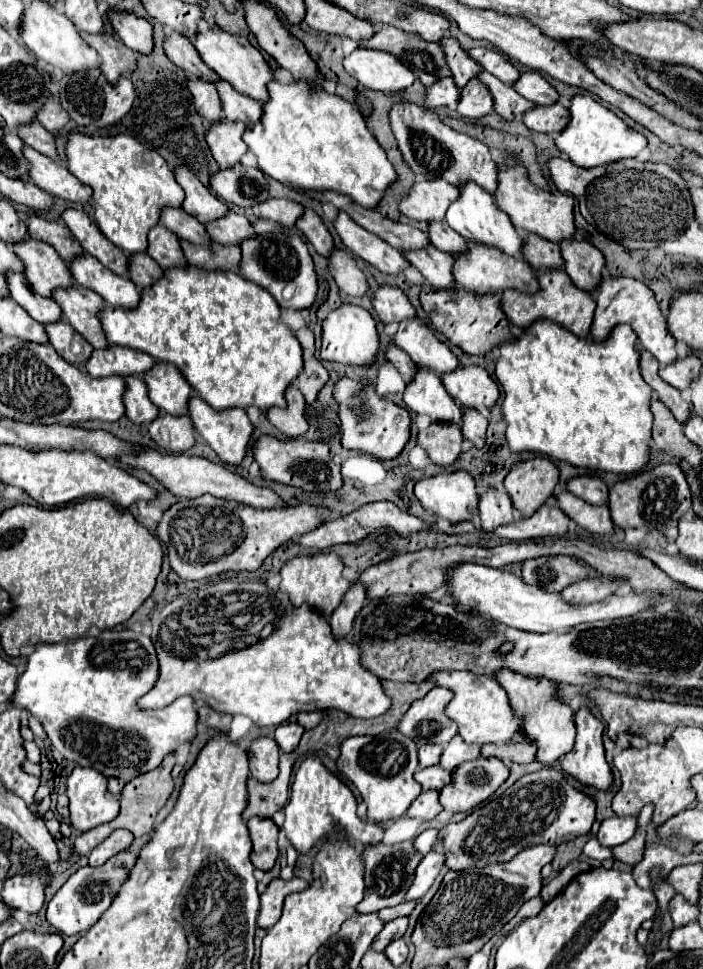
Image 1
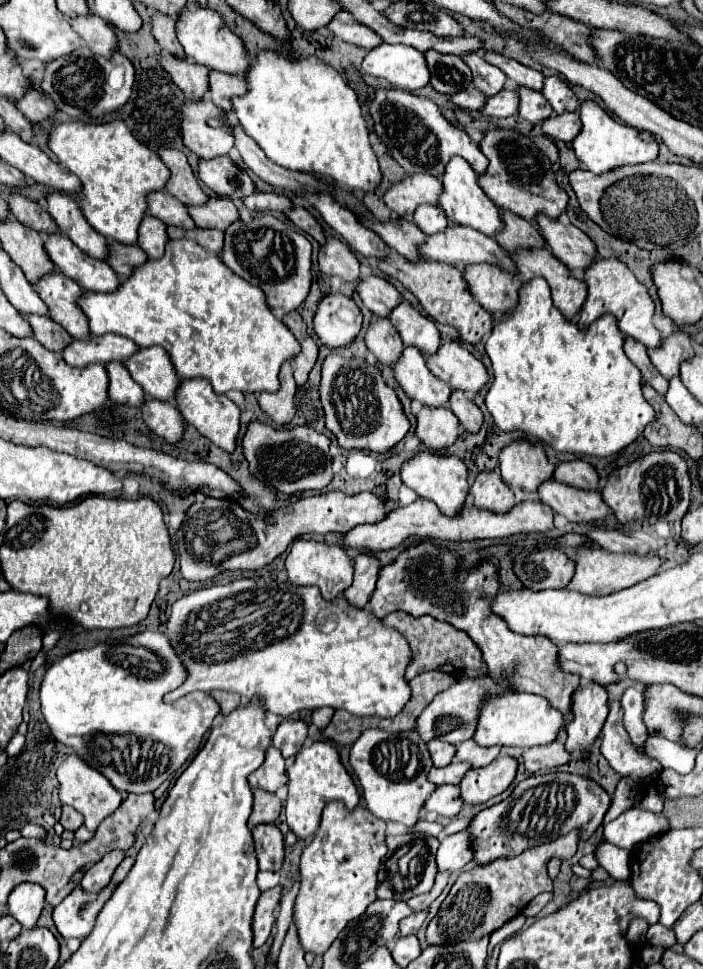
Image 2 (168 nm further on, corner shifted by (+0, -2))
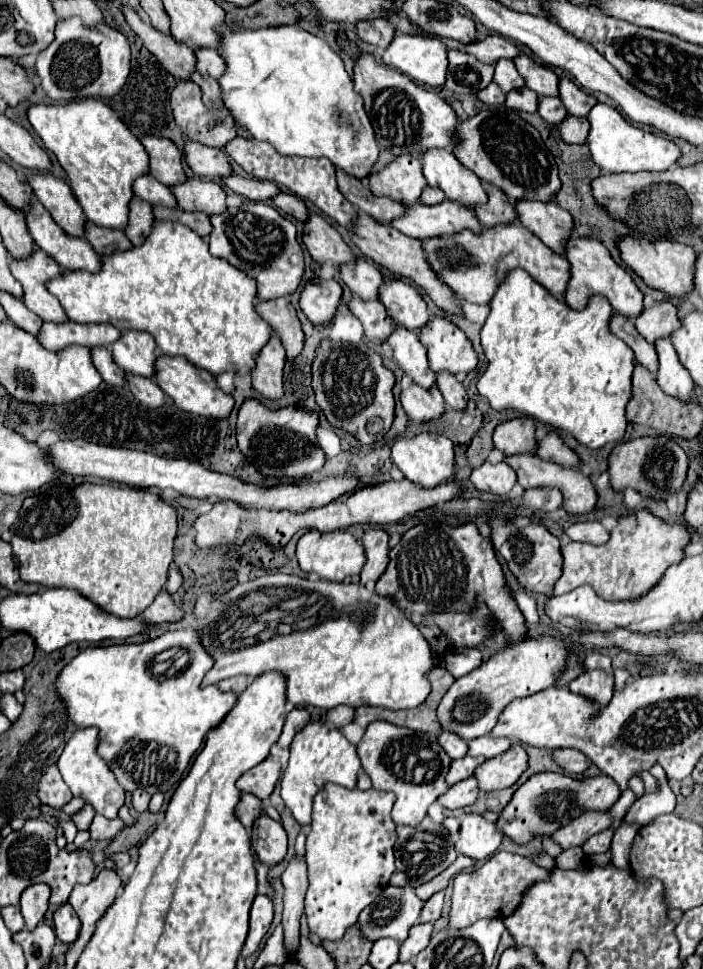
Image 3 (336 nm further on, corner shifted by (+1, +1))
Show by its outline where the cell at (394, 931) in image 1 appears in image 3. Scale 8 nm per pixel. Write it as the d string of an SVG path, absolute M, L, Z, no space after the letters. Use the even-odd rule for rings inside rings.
M444 891L432 895L424 907L422 907L422 913L420 913L420 923L434 923L438 917L440 917L440 909L442 909L442 903L444 903Z

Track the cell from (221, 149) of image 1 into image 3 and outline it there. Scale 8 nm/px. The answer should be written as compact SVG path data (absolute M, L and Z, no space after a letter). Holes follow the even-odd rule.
M178 81L172 91L174 121L184 137L208 147L224 147L236 137L234 119L224 111L208 111L202 107L202 89L194 81Z

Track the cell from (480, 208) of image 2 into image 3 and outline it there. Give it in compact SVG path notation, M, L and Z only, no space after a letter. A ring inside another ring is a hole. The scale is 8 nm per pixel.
M450 149L426 151L422 155L422 169L428 185L442 189L448 201L474 209L488 199L482 181L466 169Z

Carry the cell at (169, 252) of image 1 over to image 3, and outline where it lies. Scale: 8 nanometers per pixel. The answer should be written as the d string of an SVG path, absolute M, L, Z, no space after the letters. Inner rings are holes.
M138 197L132 199L130 203L130 221L124 229L126 237L132 241L132 245L142 245L146 241L146 237L150 235L154 225L154 213L152 213L152 205L146 201L140 201Z

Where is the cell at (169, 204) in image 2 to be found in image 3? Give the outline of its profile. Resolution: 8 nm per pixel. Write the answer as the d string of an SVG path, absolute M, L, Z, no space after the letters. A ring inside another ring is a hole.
M142 175L142 177L138 177L134 181L134 195L140 197L142 201L148 201L154 207L156 205L162 205L162 207L168 207L168 209L178 207L174 193L166 185L162 185L154 177L150 177L150 175Z

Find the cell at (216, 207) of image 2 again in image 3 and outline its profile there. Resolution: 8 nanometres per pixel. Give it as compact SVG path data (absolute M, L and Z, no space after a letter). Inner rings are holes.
M188 179L182 185L172 187L178 199L178 207L184 211L202 211L206 215L218 215L226 211L226 193L214 181Z

